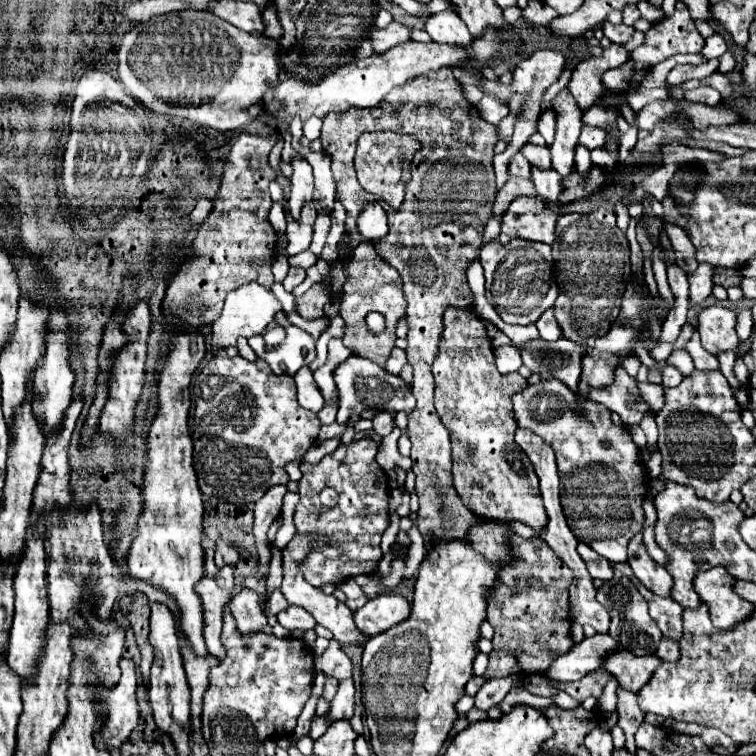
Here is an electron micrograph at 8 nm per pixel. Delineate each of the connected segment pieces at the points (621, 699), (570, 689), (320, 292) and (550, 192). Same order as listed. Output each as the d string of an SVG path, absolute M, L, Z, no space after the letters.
M621 685L617 687L617 713L619 713L619 725L625 731L625 747L635 753L635 731L643 723L643 711L637 705L637 695L623 689Z
M600 668L588 673L575 683L559 683L559 681L551 681L551 683L557 685L561 691L567 691L579 703L583 703L583 699L587 699L587 697L599 699L603 695L603 687L609 681L609 677L611 677L609 672L604 668Z
M315 283L303 297L295 299L295 307L303 319L323 317L323 305L329 301L329 289L323 283Z
M533 169L531 181L537 187L537 195L547 201L555 201L555 197L559 197L559 193L563 191L563 177L559 177L559 173L555 173L553 169L549 171Z

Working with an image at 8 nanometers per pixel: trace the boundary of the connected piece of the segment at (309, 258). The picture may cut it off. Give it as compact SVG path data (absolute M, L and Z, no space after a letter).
M305 249L305 251L297 253L297 255L287 257L287 261L289 261L289 267L301 267L301 269L307 269L307 267L311 267L311 265L317 261L317 255L313 255L309 249Z

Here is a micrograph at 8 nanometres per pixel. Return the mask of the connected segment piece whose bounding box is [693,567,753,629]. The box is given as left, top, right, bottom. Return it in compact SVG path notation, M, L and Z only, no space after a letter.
M713 567L697 573L693 587L701 601L709 607L711 621L719 629L731 629L739 621L749 619L753 613L753 603L741 599L733 589L733 577L723 567Z

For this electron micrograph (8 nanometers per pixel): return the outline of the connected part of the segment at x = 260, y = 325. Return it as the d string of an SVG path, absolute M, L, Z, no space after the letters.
M251 281L247 285L241 285L239 289L227 293L225 299L225 307L221 311L221 317L211 325L211 349L213 353L217 353L219 349L227 349L231 345L237 343L239 337L253 337L265 331L265 327L273 321L273 317L277 315L277 311L281 311L281 303L275 299L275 295L261 287L259 283Z

